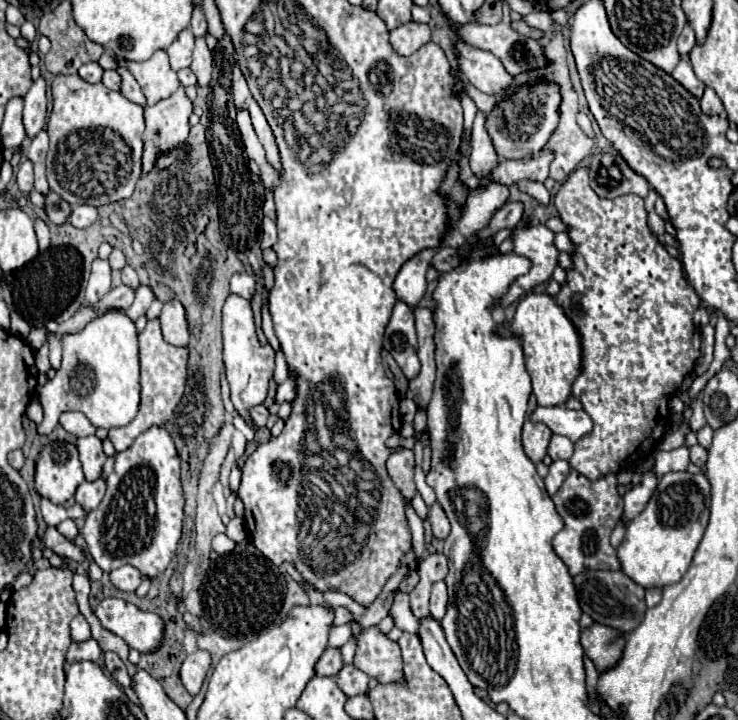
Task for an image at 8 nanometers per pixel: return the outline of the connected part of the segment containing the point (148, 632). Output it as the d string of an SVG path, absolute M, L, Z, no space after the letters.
M104 599L96 607L102 627L140 653L156 653L164 641L164 619L122 599Z

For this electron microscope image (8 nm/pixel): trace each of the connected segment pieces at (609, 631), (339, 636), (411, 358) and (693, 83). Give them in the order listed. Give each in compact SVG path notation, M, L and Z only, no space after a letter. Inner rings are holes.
M592 623L588 629L582 631L582 647L596 665L598 673L612 669L612 665L620 661L624 645L626 645L626 635L608 625Z
M340 625L340 627L332 627L330 635L328 635L328 647L340 649L350 637L350 625Z
M396 301L392 317L386 325L384 333L384 349L396 359L400 369L408 379L416 377L420 371L418 361L418 339L416 339L416 327L414 327L414 313L412 307L404 301Z
M680 59L680 63L678 63L676 69L672 71L672 77L674 77L686 91L690 91L696 99L702 97L702 93L704 93L704 83L694 75L692 65L690 65L688 59Z

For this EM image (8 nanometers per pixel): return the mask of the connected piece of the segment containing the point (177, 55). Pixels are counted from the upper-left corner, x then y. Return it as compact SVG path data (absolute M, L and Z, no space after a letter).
M184 29L178 33L176 41L166 49L170 55L170 65L174 71L190 67L192 63L192 51L194 51L194 35L190 29Z

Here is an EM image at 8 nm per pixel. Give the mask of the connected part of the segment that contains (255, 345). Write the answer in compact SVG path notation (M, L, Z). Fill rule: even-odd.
M230 293L222 307L222 315L224 315L224 323L222 323L224 365L226 365L226 377L230 383L232 403L238 409L238 413L246 419L246 423L256 429L256 425L252 423L252 419L248 415L248 409L254 405L260 405L266 399L268 381L272 379L272 373L274 373L274 351L270 345L262 347L256 337L252 307L250 307L248 299Z

